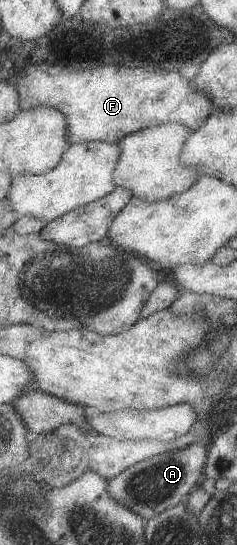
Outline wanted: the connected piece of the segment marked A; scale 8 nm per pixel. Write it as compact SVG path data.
M200 438L182 450L163 452L141 460L125 468L114 478L108 479L108 494L111 494L116 502L128 507L128 510L140 518L152 518L163 510L184 502L192 488L201 482L207 456L207 445L208 442L204 438Z

